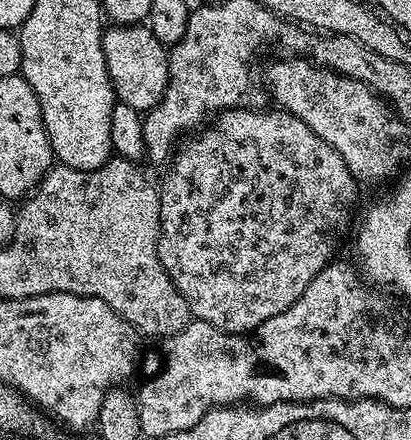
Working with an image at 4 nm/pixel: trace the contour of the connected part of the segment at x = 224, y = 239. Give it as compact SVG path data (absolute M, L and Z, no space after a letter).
M280 108L245 109L220 111L212 123L214 126L211 130L204 129L201 132L203 134L196 135L198 138L194 142L189 143L183 150L176 151L168 167L169 175L166 176L165 183L160 183L159 186L161 196L161 236L157 240L159 260L171 276L179 293L187 300L190 315L196 321L211 324L226 334L249 334L267 320L271 320L271 316L287 312L287 308L291 308L291 304L295 304L295 300L303 296L307 284L311 284L311 280L315 280L315 276L319 276L319 272L323 272L323 268L329 265L334 257L333 249L337 246L337 237L349 222L349 197L352 196L355 185L353 174L347 168L343 156L339 156L339 152L335 152L335 148L331 148L327 140L315 136L315 132L311 132L311 128L303 124L303 120Z

